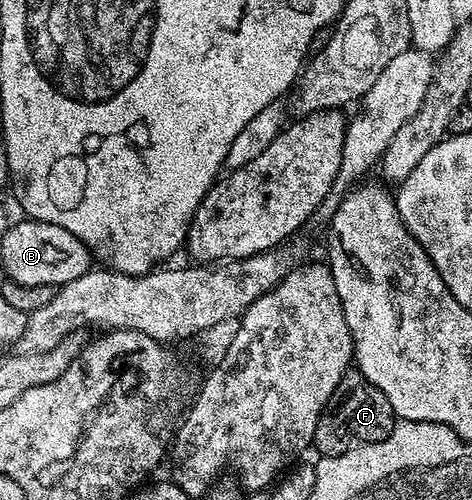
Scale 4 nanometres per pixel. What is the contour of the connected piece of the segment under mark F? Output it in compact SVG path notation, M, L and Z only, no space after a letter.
M352 369L341 377L337 389L333 389L333 397L329 397L317 421L313 447L319 450L320 456L324 456L340 455L364 443L380 443L389 437L396 422L389 397L385 397L385 393L381 393L381 389L370 383L358 369Z

